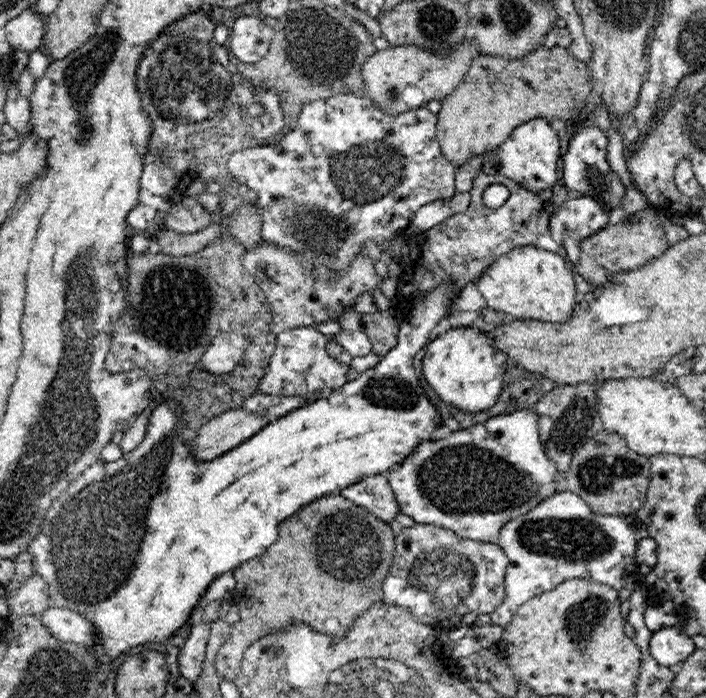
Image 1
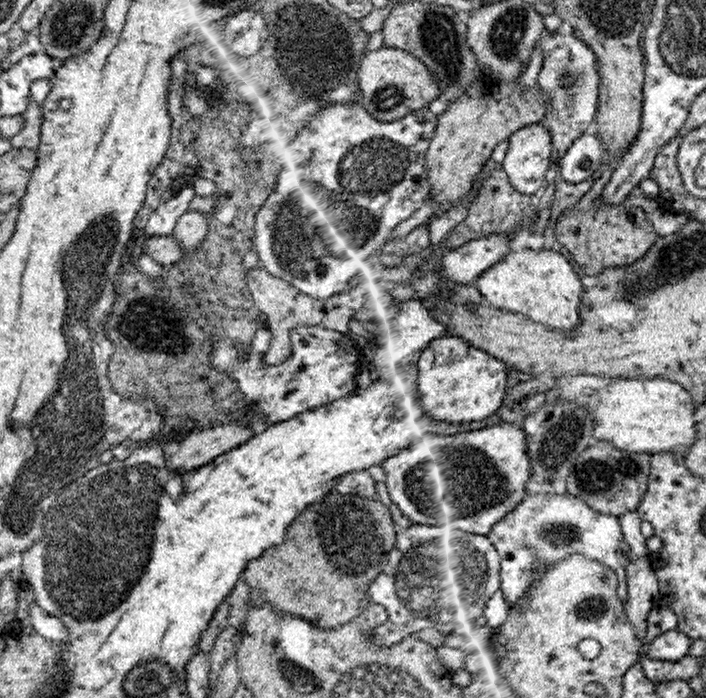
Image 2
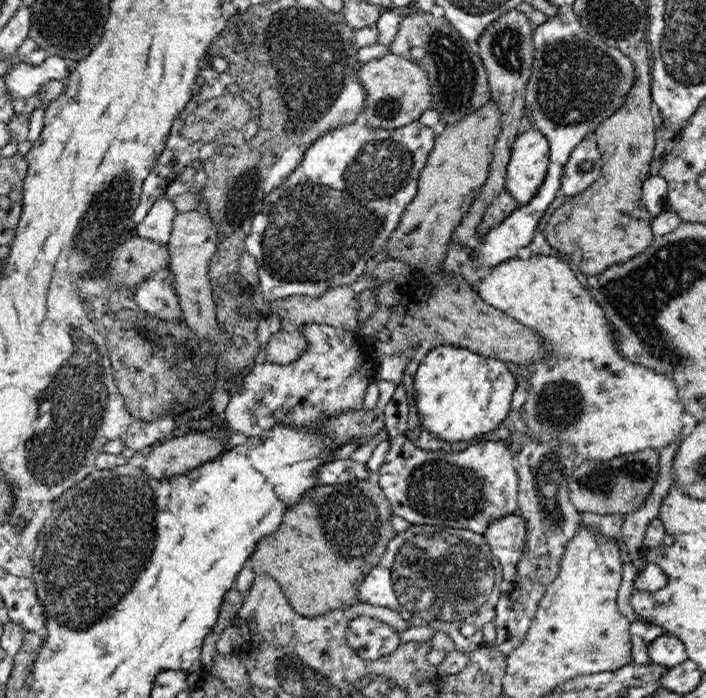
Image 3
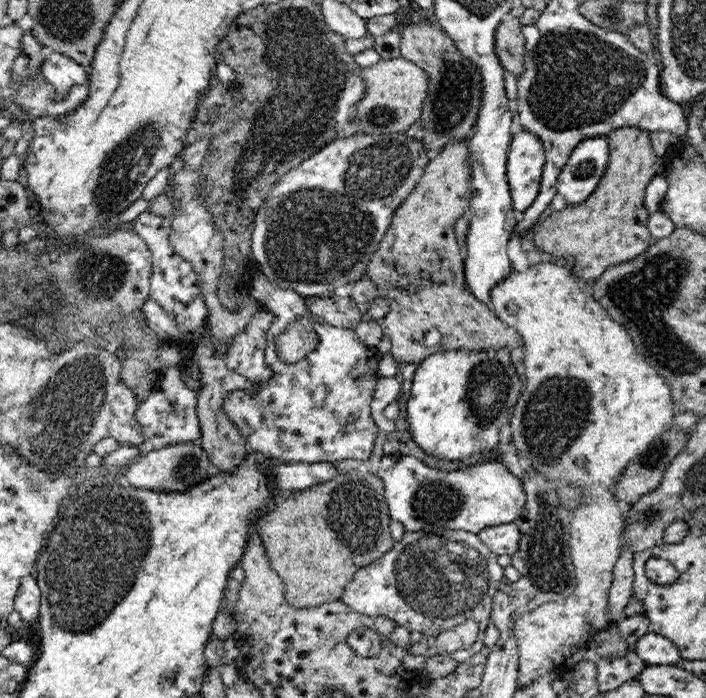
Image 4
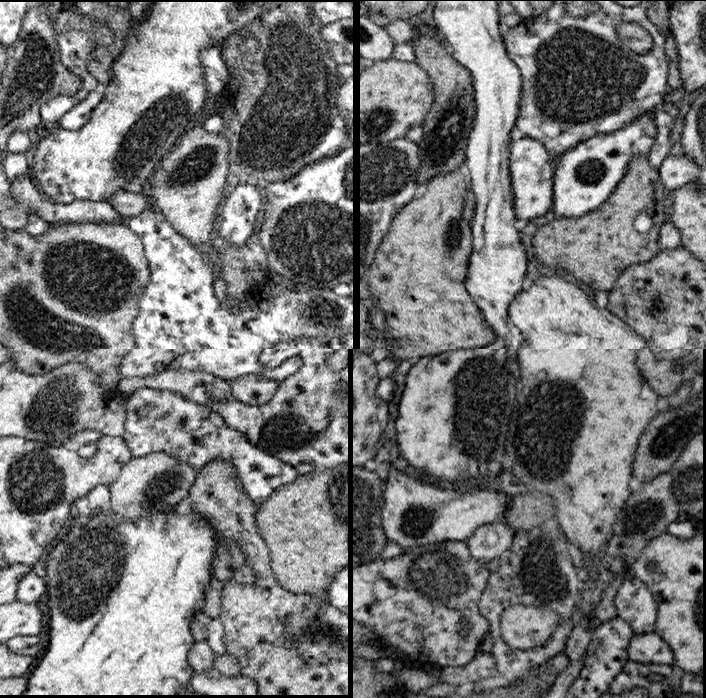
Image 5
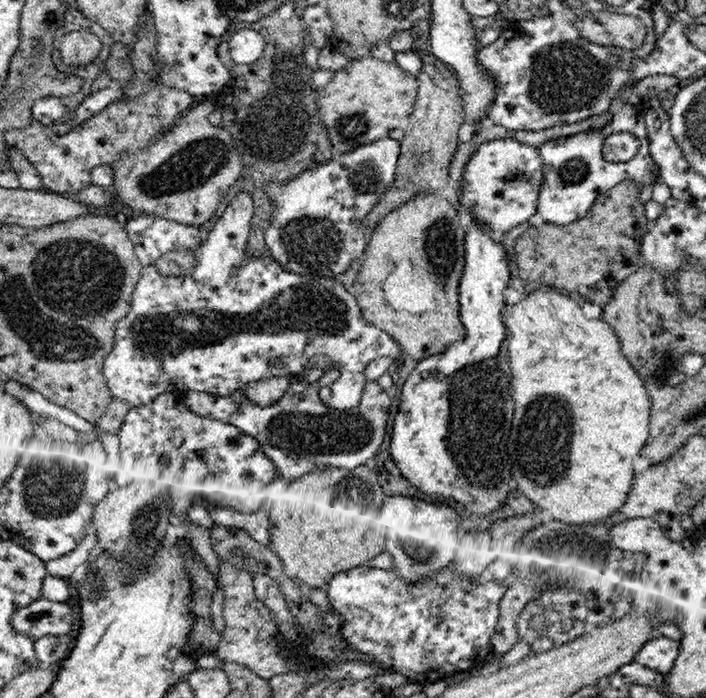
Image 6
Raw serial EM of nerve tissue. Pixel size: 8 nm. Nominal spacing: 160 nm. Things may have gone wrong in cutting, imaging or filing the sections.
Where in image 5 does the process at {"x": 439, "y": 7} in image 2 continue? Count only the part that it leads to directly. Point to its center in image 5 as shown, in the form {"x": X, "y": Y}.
{"x": 446, "y": 131}

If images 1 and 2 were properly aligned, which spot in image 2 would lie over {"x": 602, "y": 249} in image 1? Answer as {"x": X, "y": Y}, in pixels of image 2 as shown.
{"x": 601, "y": 246}

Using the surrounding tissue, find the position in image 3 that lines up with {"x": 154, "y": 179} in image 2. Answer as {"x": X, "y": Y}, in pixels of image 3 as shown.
{"x": 153, "y": 176}

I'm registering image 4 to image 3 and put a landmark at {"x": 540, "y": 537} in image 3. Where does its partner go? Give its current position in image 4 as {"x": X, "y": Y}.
{"x": 540, "y": 537}

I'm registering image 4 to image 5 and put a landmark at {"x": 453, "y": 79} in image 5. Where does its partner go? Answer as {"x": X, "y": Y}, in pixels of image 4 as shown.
{"x": 446, "y": 79}

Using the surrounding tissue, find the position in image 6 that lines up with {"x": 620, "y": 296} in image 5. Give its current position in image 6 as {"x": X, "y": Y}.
{"x": 609, "y": 295}

